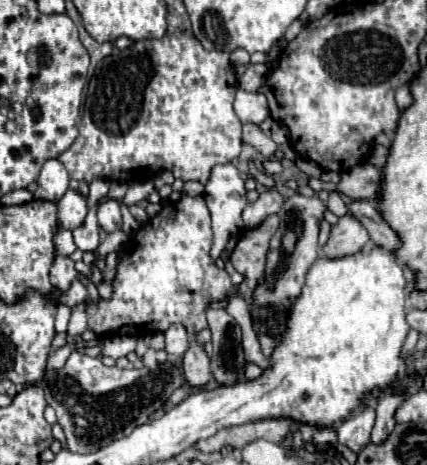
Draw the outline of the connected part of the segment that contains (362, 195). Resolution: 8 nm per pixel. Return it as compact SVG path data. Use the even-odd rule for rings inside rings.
M371 163L357 165L355 169L341 175L339 183L323 183L319 179L311 179L309 185L315 191L327 189L327 191L339 191L345 193L351 199L371 199L377 201L377 185L381 181L381 167L375 167Z

